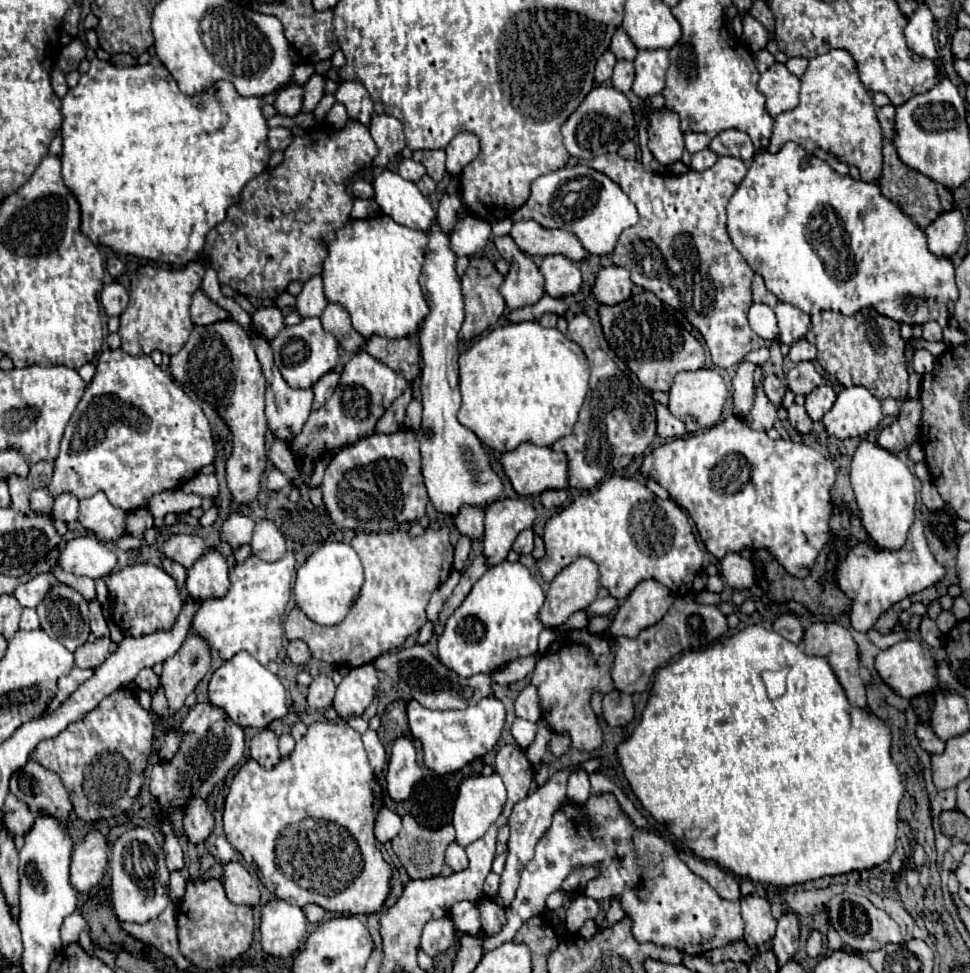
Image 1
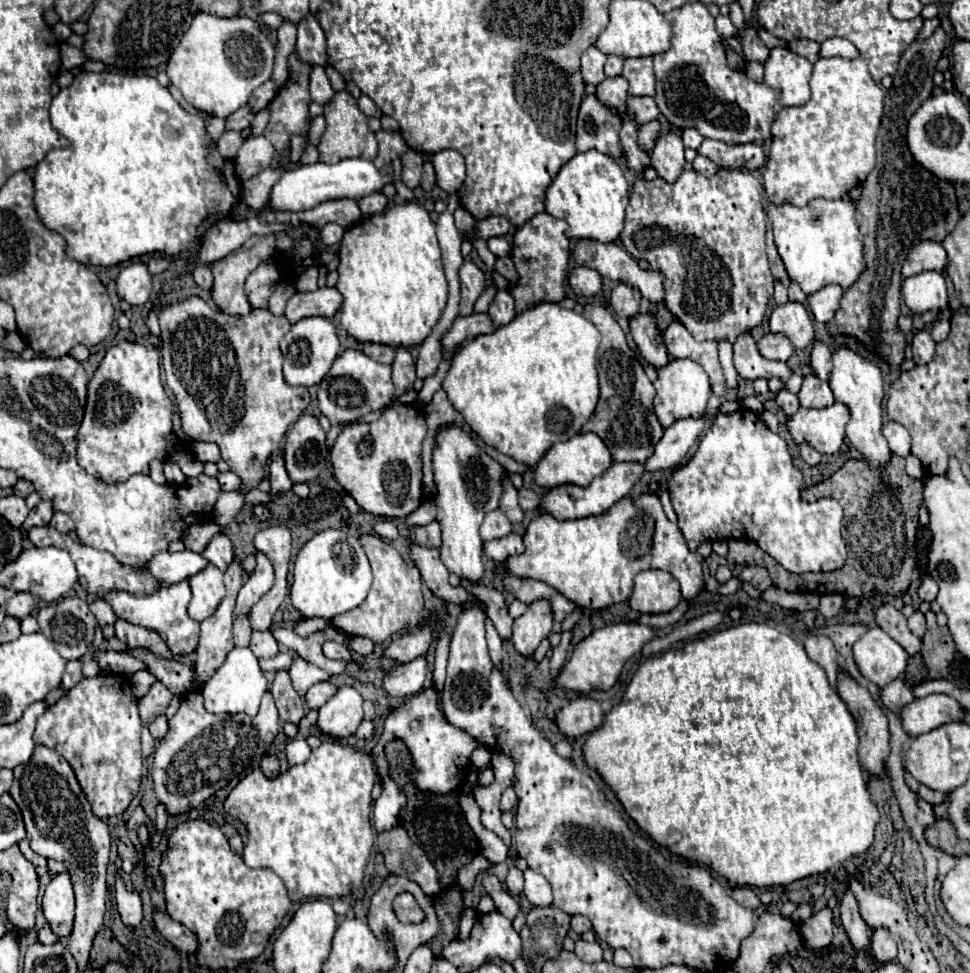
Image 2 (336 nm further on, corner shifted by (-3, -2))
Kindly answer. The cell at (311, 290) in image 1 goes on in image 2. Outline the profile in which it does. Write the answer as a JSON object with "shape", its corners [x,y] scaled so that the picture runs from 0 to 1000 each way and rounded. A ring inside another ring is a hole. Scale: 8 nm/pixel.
{"shape":[[[336,230],[334,234],[332,234],[332,249],[336,251],[336,253],[346,253],[348,249],[351,249],[351,245],[353,245],[353,240],[355,240],[355,234],[351,232],[351,230]]]}

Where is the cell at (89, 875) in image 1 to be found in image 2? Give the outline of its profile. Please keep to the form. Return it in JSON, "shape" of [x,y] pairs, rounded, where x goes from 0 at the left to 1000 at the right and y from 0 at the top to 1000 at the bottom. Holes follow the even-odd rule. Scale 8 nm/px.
{"shape":[[[70,896],[58,898],[54,906],[47,911],[43,923],[43,935],[47,948],[52,950],[54,958],[60,964],[72,962],[76,946],[76,915]]]}

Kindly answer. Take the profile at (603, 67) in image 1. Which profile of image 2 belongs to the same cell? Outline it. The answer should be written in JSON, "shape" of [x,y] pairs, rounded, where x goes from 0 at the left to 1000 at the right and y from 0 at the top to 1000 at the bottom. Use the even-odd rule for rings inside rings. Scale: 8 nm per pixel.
{"shape":[[[614,47],[606,49],[600,55],[600,80],[604,86],[619,86],[625,78],[623,78],[623,64],[625,64],[625,55],[621,55]]]}

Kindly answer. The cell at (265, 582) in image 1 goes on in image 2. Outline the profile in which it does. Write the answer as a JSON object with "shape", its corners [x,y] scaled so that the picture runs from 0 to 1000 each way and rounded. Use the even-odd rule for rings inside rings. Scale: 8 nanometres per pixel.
{"shape":[[[264,567],[264,576],[266,576],[266,580],[264,580],[262,590],[258,590],[256,598],[245,608],[243,627],[241,627],[243,633],[245,631],[256,631],[258,625],[268,617],[268,613],[274,610],[282,600],[282,582],[280,582],[280,578],[270,567]]]}

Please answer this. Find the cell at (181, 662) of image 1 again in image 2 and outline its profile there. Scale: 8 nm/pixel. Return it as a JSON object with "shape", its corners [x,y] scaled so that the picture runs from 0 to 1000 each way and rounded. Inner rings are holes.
{"shape":[[[167,701],[157,703],[157,707],[153,709],[153,713],[142,719],[142,732],[144,732],[146,746],[155,744],[165,734],[169,734],[171,728],[173,728],[173,724],[175,724],[175,719],[177,719],[177,713],[175,713],[175,709]]]}

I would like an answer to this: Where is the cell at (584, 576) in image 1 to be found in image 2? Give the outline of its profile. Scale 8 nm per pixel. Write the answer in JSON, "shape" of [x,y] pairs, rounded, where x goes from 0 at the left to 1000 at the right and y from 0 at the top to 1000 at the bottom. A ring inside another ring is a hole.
{"shape":[[[553,617],[528,641],[528,662],[538,674],[548,674],[557,658],[569,647],[569,623],[565,617]]]}

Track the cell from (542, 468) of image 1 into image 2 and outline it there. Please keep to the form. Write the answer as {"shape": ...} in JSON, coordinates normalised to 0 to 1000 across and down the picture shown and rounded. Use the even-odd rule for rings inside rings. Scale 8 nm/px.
{"shape":[[[604,444],[604,446],[594,446],[584,454],[571,456],[551,481],[551,493],[559,502],[571,502],[577,497],[606,499],[610,491],[621,489],[623,483],[627,483],[629,479],[631,479],[631,467],[627,465],[627,458],[619,452],[619,448]]]}

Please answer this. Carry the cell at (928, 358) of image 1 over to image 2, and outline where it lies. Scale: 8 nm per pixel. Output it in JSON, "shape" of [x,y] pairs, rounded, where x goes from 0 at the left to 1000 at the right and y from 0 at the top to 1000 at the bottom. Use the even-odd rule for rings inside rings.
{"shape":[[[946,339],[940,347],[942,374],[957,374],[963,366],[963,358],[965,358],[965,351],[957,343],[957,339]]]}

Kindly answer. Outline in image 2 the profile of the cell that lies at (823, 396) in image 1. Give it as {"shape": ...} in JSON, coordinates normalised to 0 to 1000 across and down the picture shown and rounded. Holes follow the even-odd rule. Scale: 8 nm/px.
{"shape":[[[833,384],[829,388],[823,409],[825,409],[825,417],[829,417],[829,419],[854,419],[860,415],[860,407],[858,407],[854,393],[845,391],[839,384]]]}

